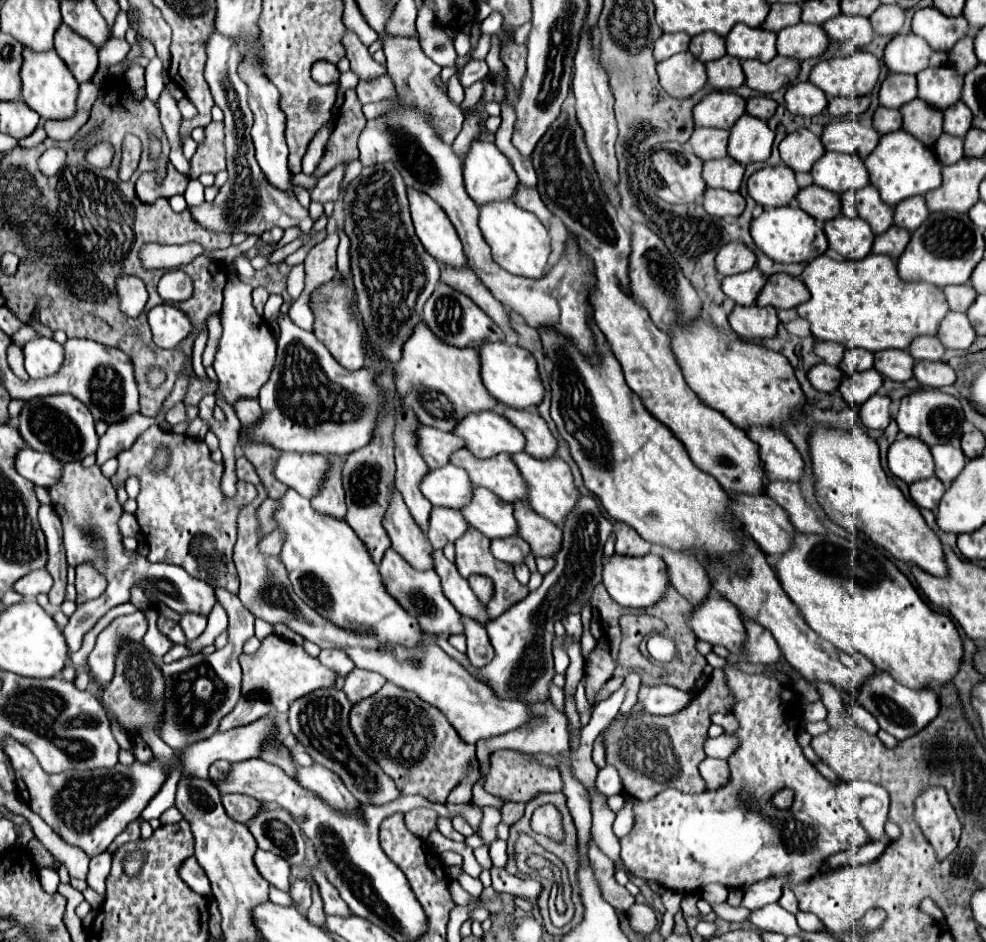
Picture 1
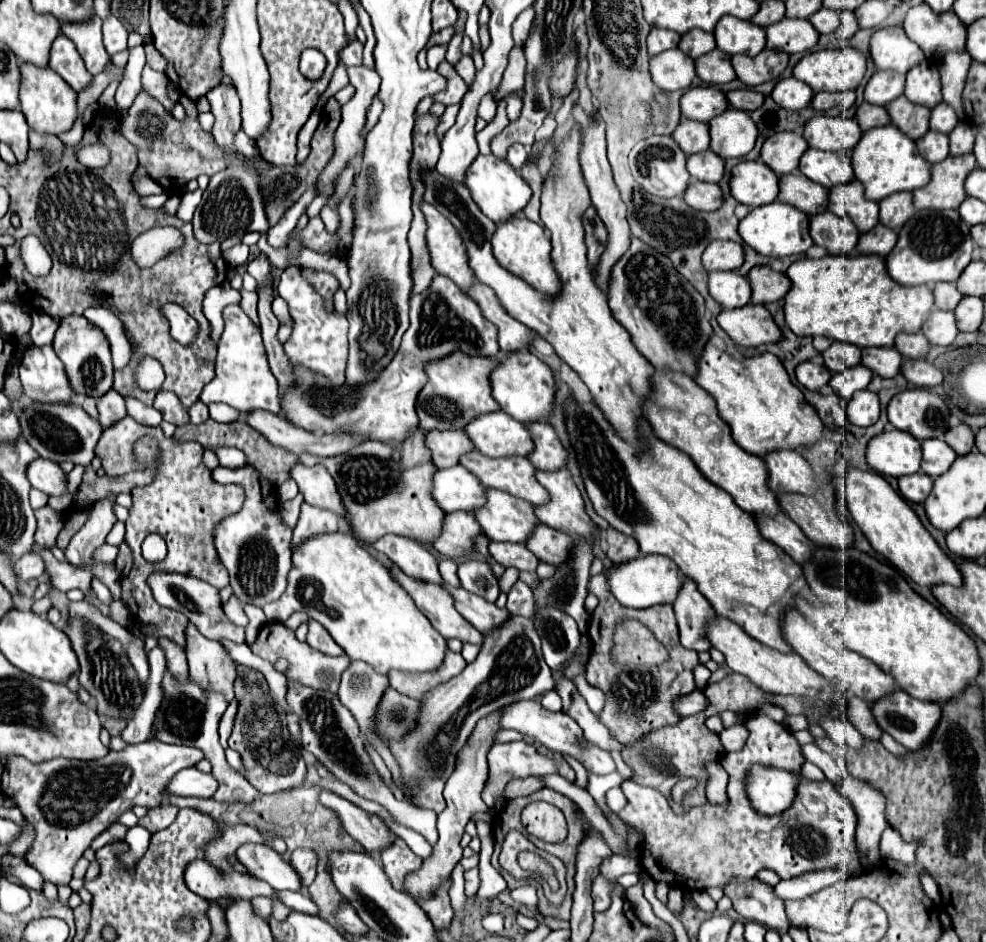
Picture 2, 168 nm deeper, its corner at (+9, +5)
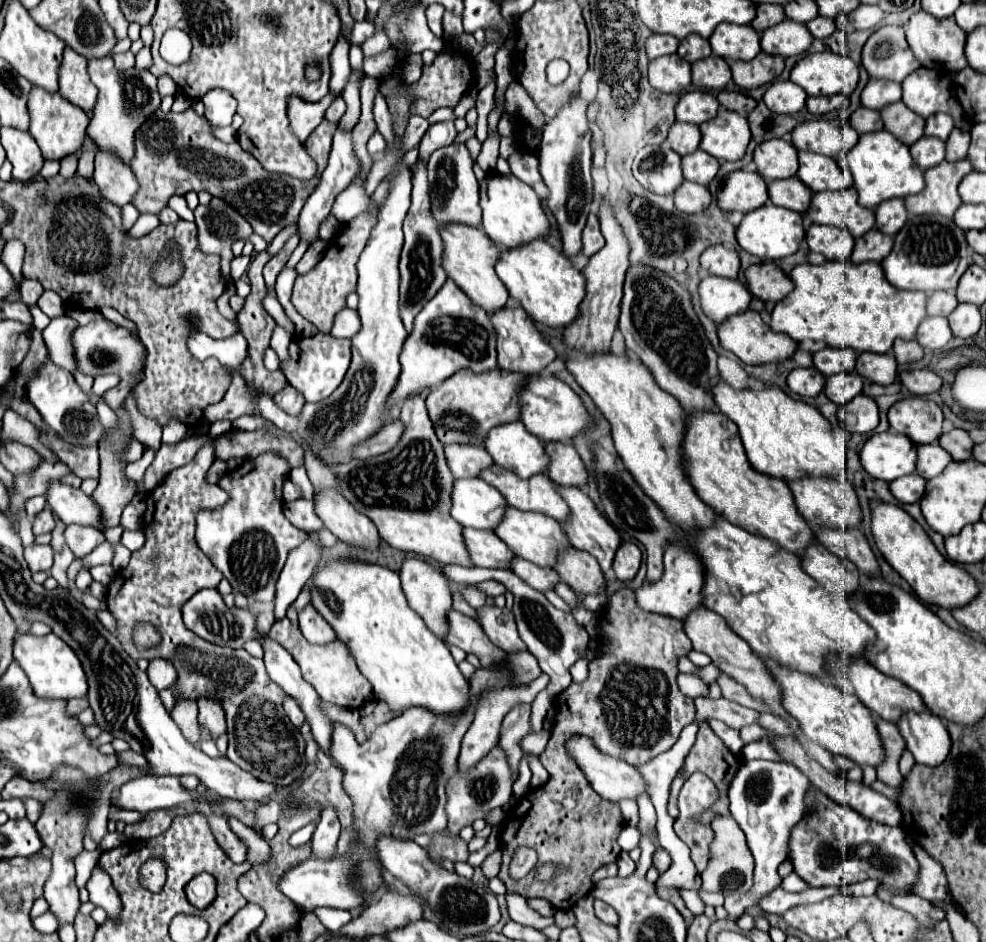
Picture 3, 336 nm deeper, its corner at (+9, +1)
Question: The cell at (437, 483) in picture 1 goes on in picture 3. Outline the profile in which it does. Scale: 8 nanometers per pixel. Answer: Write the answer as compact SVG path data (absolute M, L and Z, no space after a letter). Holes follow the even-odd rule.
M459 478L451 492L451 516L461 526L493 530L507 508L505 498L481 478Z

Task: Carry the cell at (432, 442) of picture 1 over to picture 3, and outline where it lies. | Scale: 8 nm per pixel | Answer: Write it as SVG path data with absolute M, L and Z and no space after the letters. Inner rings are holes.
M445 444L445 458L453 478L473 478L493 464L487 450L475 444Z

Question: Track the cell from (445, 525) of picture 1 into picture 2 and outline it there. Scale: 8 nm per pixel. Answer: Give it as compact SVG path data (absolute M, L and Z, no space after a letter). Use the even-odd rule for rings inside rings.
M447 514L443 534L435 540L433 548L449 558L463 558L475 554L475 538L483 534L473 514Z

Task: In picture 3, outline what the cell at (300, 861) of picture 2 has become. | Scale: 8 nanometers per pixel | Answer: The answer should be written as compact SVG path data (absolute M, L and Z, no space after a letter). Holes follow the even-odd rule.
M329 806L321 812L321 820L317 822L317 828L311 838L313 856L319 860L327 860L335 854L335 846L339 840L339 820L335 816L335 810Z

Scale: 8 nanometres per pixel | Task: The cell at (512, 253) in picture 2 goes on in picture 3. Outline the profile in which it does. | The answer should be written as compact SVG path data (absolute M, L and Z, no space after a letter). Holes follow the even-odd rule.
M533 240L501 252L495 272L509 290L509 296L539 324L549 328L565 328L579 314L579 304L585 296L585 276L545 240Z

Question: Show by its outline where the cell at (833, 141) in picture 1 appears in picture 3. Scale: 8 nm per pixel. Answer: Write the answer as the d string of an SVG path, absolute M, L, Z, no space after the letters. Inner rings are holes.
M813 120L799 124L793 130L793 146L797 150L817 152L829 158L837 158L843 150L839 128L827 124L827 120Z

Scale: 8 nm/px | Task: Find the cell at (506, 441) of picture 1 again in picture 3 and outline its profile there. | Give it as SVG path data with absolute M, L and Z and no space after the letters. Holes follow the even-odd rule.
M519 420L489 430L483 446L497 466L507 468L521 478L541 474L547 470L549 464L543 442L527 432L523 422Z

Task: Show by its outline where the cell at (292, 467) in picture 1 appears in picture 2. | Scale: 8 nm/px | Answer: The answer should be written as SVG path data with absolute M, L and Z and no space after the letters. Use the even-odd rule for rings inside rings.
M301 462L291 470L291 478L299 484L299 492L305 496L305 502L311 504L311 506L317 506L317 508L323 508L323 510L331 510L335 512L337 516L341 518L347 518L347 510L343 506L343 500L337 492L337 484L335 480L331 478L331 474L327 472L327 468L323 464L315 464L315 466L303 466Z

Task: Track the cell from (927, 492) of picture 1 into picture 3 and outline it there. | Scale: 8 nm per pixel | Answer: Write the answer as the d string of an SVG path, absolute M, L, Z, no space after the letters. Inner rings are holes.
M909 474L909 476L893 480L889 484L889 490L899 502L913 504L913 502L919 502L925 494L925 480L919 474Z

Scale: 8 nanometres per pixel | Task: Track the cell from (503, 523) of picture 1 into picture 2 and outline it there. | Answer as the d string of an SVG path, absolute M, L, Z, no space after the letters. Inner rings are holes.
M493 488L487 490L487 504L475 512L475 518L495 542L525 544L533 528L539 524L529 502Z

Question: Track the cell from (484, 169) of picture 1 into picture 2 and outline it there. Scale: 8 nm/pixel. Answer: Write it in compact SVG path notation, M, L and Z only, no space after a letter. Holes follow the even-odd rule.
M493 154L489 156L477 156L475 162L471 164L471 170L467 172L467 188L471 190L471 196L479 210L491 218L495 224L507 222L515 214L521 214L523 208L531 200L531 188L529 184L519 176L519 172L513 170L513 166L505 160L495 158Z

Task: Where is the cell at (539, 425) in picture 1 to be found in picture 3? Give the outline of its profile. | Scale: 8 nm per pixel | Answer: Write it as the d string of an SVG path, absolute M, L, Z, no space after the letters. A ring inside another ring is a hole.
M569 442L545 444L549 456L547 476L559 486L581 486L587 482L585 466Z

